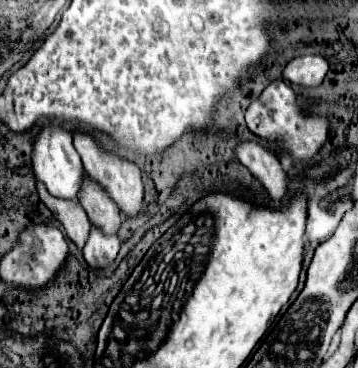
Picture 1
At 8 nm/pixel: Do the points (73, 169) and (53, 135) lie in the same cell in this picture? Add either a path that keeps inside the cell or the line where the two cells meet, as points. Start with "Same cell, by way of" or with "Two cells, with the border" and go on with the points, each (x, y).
Same cell, by way of (69, 174)

